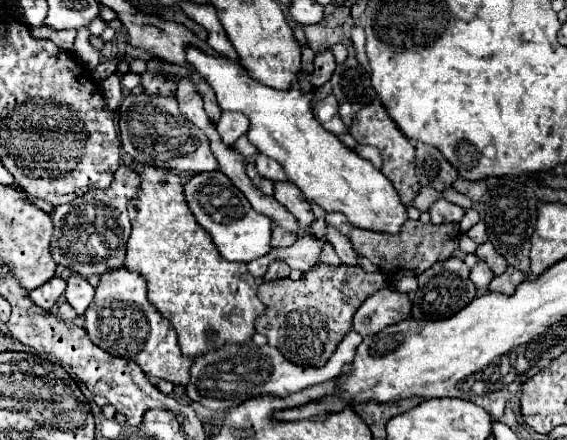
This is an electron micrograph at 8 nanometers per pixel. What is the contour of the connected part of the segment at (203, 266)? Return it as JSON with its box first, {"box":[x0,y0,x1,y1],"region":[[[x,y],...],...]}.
{"box":[125,166,265,360],"region":[[[149,166],[141,172],[141,192],[127,204],[133,230],[129,236],[125,268],[139,272],[145,278],[149,302],[173,324],[183,356],[193,360],[195,356],[213,352],[225,344],[249,342],[255,334],[257,316],[265,312],[265,304],[255,296],[257,280],[247,272],[247,266],[243,262],[225,260],[211,236],[195,222],[181,188],[179,176],[169,170]]]}

